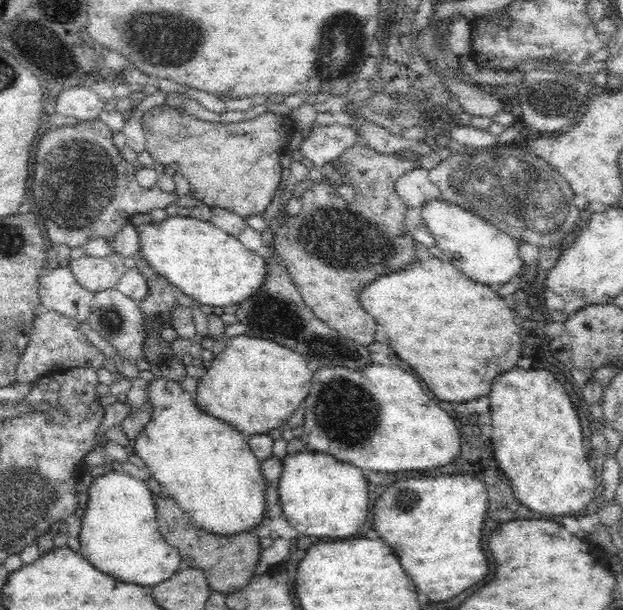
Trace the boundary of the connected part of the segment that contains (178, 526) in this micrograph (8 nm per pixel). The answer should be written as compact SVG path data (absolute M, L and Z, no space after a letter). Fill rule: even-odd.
M162 492L154 495L158 528L166 542L176 547L181 554L180 569L197 568L203 570L213 593L233 594L242 591L255 574L255 565L259 563L261 545L255 533L241 531L235 535L223 537L209 533L195 526L190 515L183 511L176 501Z

